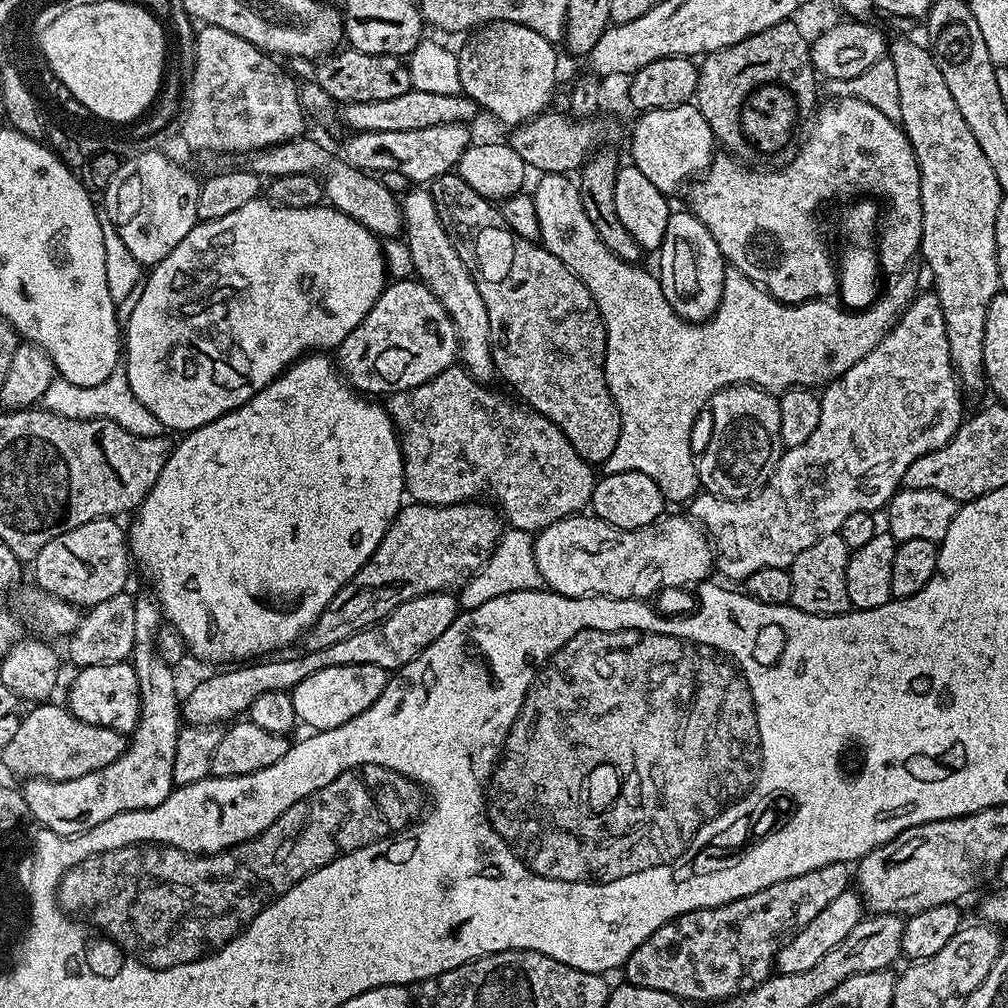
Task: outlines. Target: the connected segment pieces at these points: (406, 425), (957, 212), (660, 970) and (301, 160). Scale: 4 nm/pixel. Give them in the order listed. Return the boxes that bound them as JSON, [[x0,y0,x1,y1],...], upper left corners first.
[[387,366,598,534],[886,38,1004,391],[622,864,854,1002],[247,138,404,238]]

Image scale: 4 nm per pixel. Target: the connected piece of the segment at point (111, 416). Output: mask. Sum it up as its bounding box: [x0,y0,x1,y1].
[39,370,166,438]

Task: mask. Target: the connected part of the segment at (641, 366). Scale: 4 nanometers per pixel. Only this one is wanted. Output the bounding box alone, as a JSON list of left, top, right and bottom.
[531,172,917,504]

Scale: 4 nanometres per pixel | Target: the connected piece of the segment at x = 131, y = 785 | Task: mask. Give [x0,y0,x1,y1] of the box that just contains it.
[22,595,182,836]

